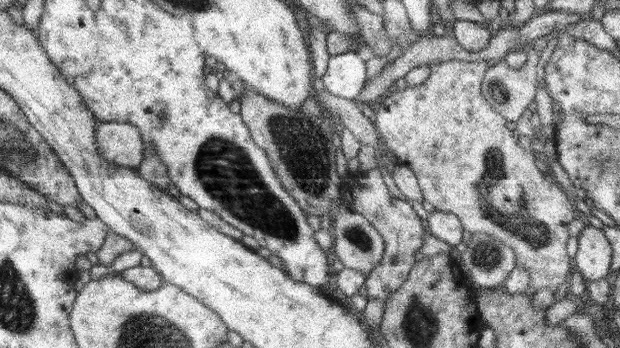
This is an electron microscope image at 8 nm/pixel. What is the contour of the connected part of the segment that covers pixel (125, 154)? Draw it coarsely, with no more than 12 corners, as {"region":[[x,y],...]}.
{"region":[[99,122],[96,149],[110,165],[137,169],[144,158],[132,124]]}

